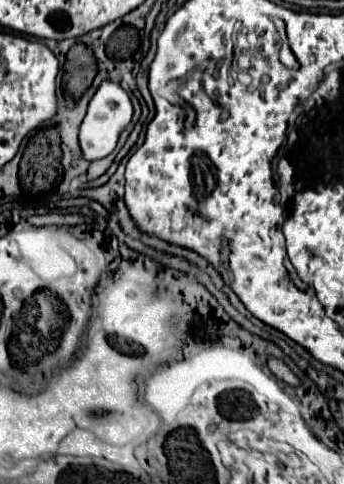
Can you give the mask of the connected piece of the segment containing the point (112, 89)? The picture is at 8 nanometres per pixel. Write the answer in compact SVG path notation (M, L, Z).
M103 81L101 87L97 89L97 93L93 95L93 99L89 101L87 115L79 127L79 147L81 147L83 159L97 161L97 159L107 157L115 149L119 133L127 127L131 117L133 117L133 105L129 101L129 95L121 89L121 85Z

